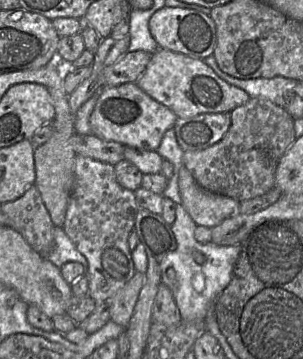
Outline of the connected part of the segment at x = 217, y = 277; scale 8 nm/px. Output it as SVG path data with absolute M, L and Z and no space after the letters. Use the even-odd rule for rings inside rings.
M176 204L176 218L171 224L176 240L176 249L167 253L160 262L161 282L173 293L181 320L187 322L204 322L209 304L227 287L241 252L241 245L220 246L200 243L195 239L197 224L193 221L183 204ZM197 274L204 275L204 289L196 291L193 278Z

